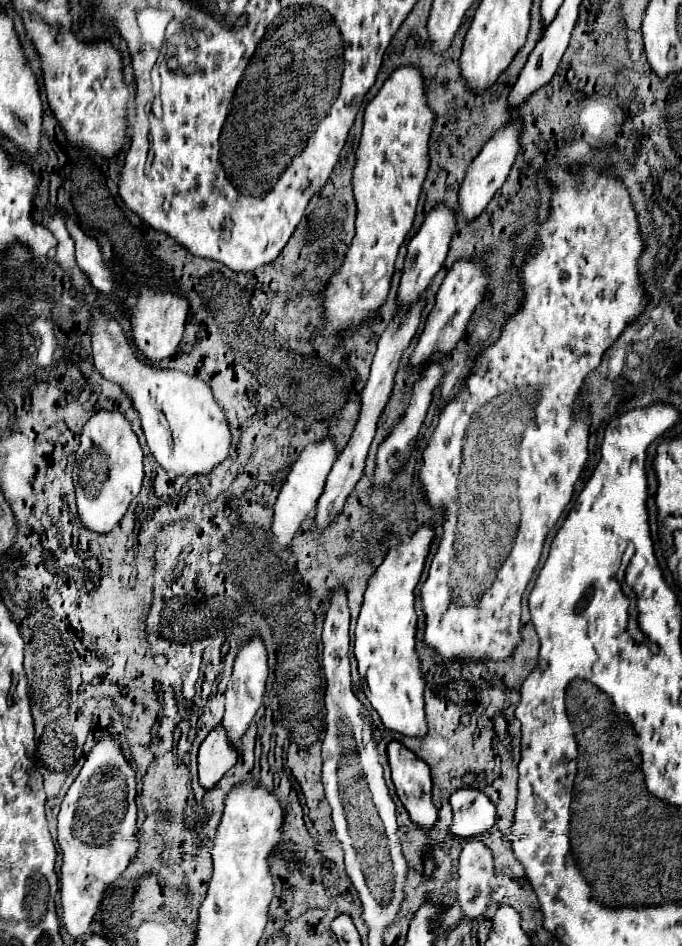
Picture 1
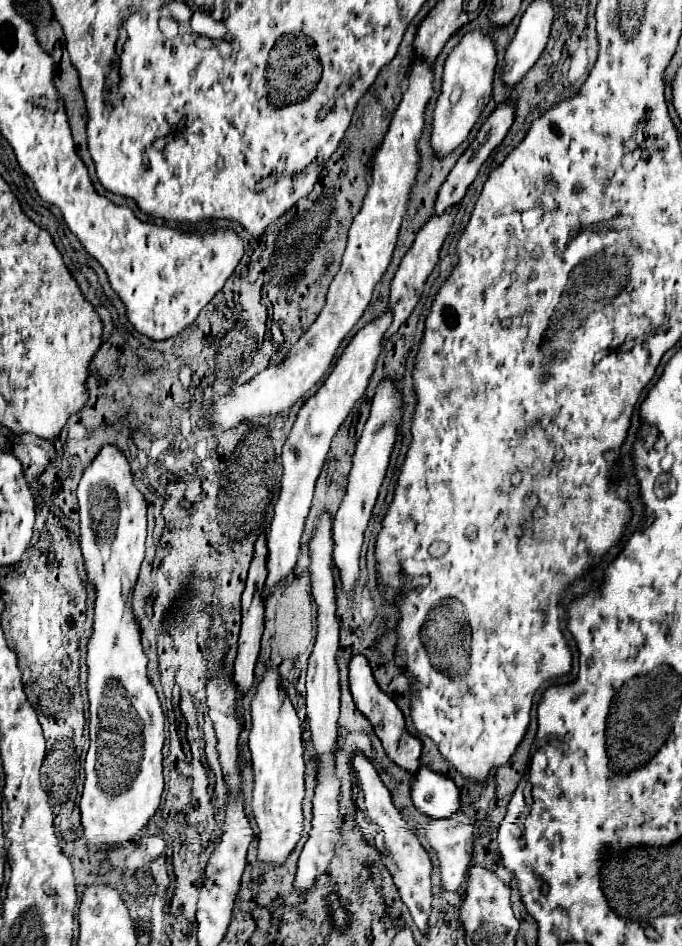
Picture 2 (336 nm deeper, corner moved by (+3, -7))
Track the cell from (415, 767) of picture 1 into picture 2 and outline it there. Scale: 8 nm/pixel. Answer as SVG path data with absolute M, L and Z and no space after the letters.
M356 654L356 656L352 656L348 668L350 668L350 690L352 690L352 696L354 696L356 708L358 708L358 710L372 722L376 736L378 736L378 738L382 740L382 744L384 744L386 754L388 754L400 768L408 770L410 774L416 772L418 766L420 766L422 742L406 732L404 716L402 716L400 708L396 706L396 702L392 700L392 696L388 696L386 692L380 690L376 678L374 678L374 674L372 674L372 666L370 666L370 662L366 660L366 656Z

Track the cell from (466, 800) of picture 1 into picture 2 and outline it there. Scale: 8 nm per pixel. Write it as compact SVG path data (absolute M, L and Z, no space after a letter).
M426 766L414 772L410 790L414 806L430 818L450 818L460 810L460 790L456 784L448 776Z

